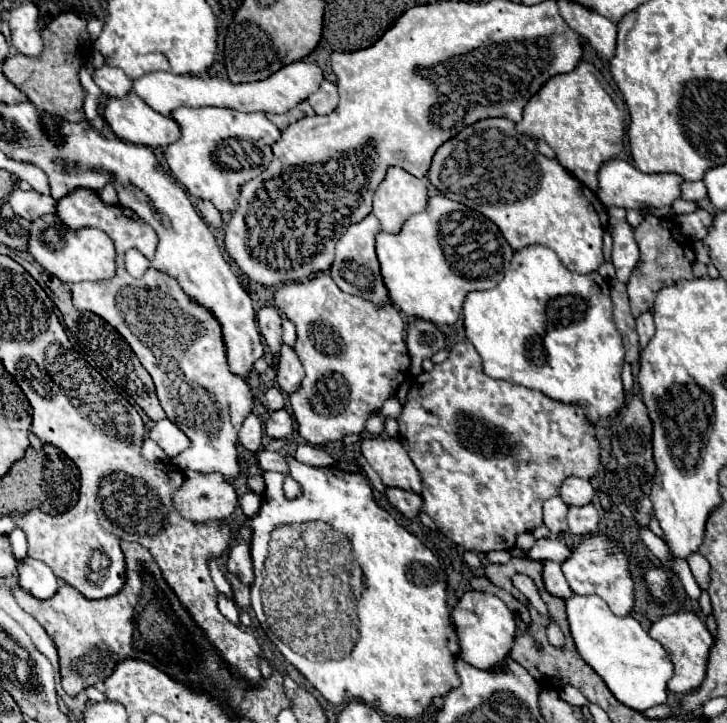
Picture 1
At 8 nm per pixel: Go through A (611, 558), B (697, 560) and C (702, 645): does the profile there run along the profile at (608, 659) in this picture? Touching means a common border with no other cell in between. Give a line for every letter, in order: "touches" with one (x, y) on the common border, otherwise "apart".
A: touches (604, 602)
B: apart
C: touches (668, 656)

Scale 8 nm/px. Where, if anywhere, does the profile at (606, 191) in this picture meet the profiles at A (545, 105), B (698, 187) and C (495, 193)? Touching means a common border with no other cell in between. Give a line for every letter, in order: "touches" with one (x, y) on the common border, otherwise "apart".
A: touches (600, 169)
B: touches (681, 190)
C: touches (600, 200)

